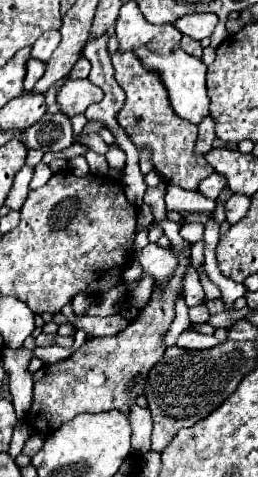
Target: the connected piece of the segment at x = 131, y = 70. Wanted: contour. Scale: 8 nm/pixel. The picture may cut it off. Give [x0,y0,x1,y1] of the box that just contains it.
[111,51,213,191]

